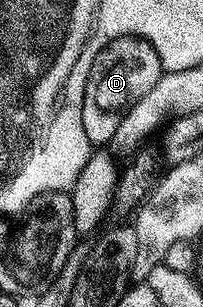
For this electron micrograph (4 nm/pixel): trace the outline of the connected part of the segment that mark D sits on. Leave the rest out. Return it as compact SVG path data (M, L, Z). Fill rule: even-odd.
M120 37L95 55L91 71L87 75L85 94L83 95L83 131L90 146L105 147L115 135L115 127L137 101L155 87L162 75L161 60L150 41L141 37Z

